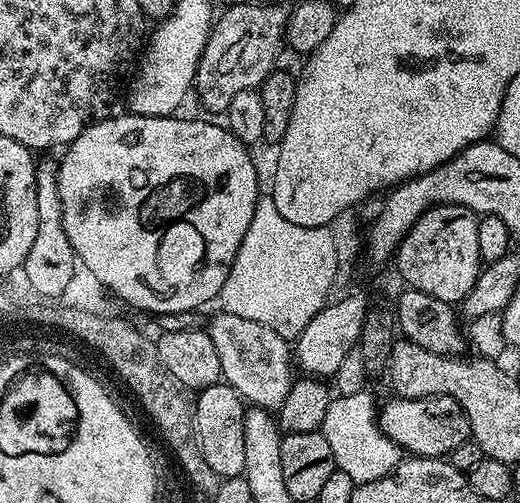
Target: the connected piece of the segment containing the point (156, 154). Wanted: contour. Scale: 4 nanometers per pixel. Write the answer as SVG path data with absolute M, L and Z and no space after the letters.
M112 114L106 120L99 120L95 124L90 124L79 137L72 143L66 145L65 151L62 153L63 160L58 161L59 178L57 181L57 191L59 193L59 203L63 205L63 225L65 226L65 234L69 234L69 242L75 251L75 259L93 270L93 274L102 282L106 291L110 293L116 301L122 302L124 300L127 304L132 304L135 308L140 308L138 311L143 314L162 314L165 312L194 312L202 309L202 304L207 304L216 299L221 290L221 286L225 286L225 278L229 274L229 270L233 266L233 258L237 258L237 250L241 246L241 238L245 238L245 230L249 230L249 222L253 222L253 210L255 203L259 201L261 189L259 189L259 172L255 169L255 164L251 161L248 145L242 144L235 135L232 134L231 129L223 127L212 122L210 119L202 120L196 118L194 120L182 120L178 115L172 114L170 116L137 116L134 114L126 114L127 116L118 116Z

